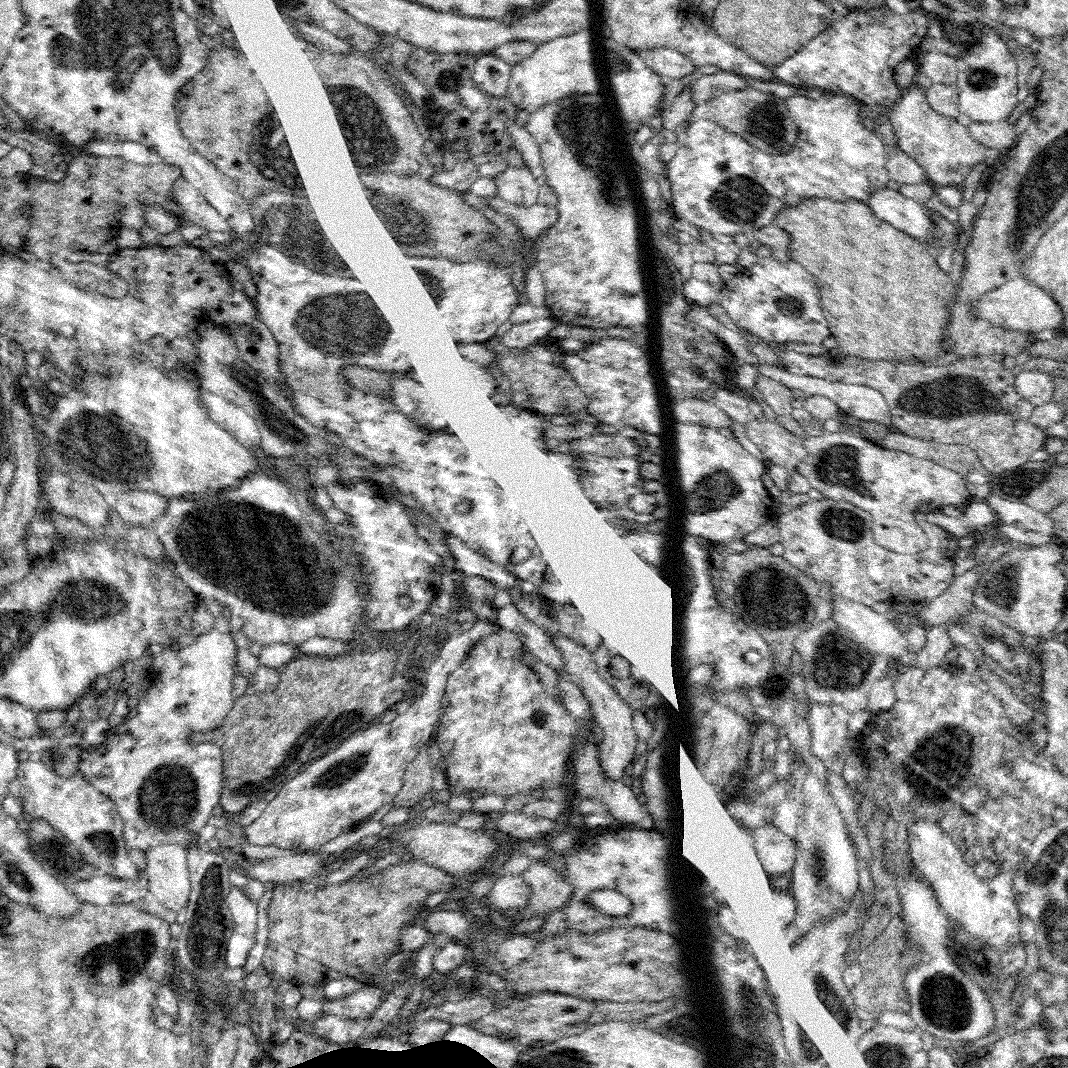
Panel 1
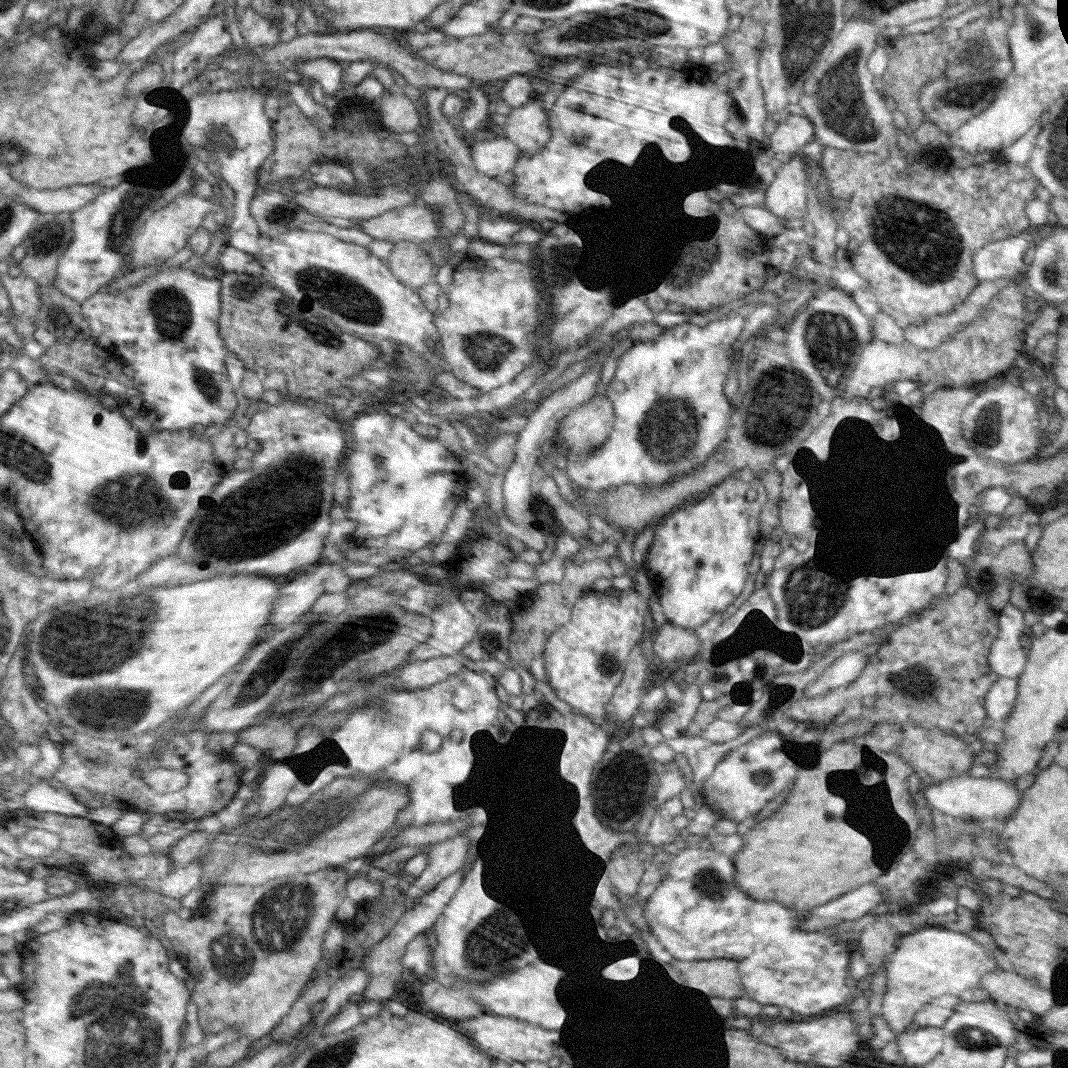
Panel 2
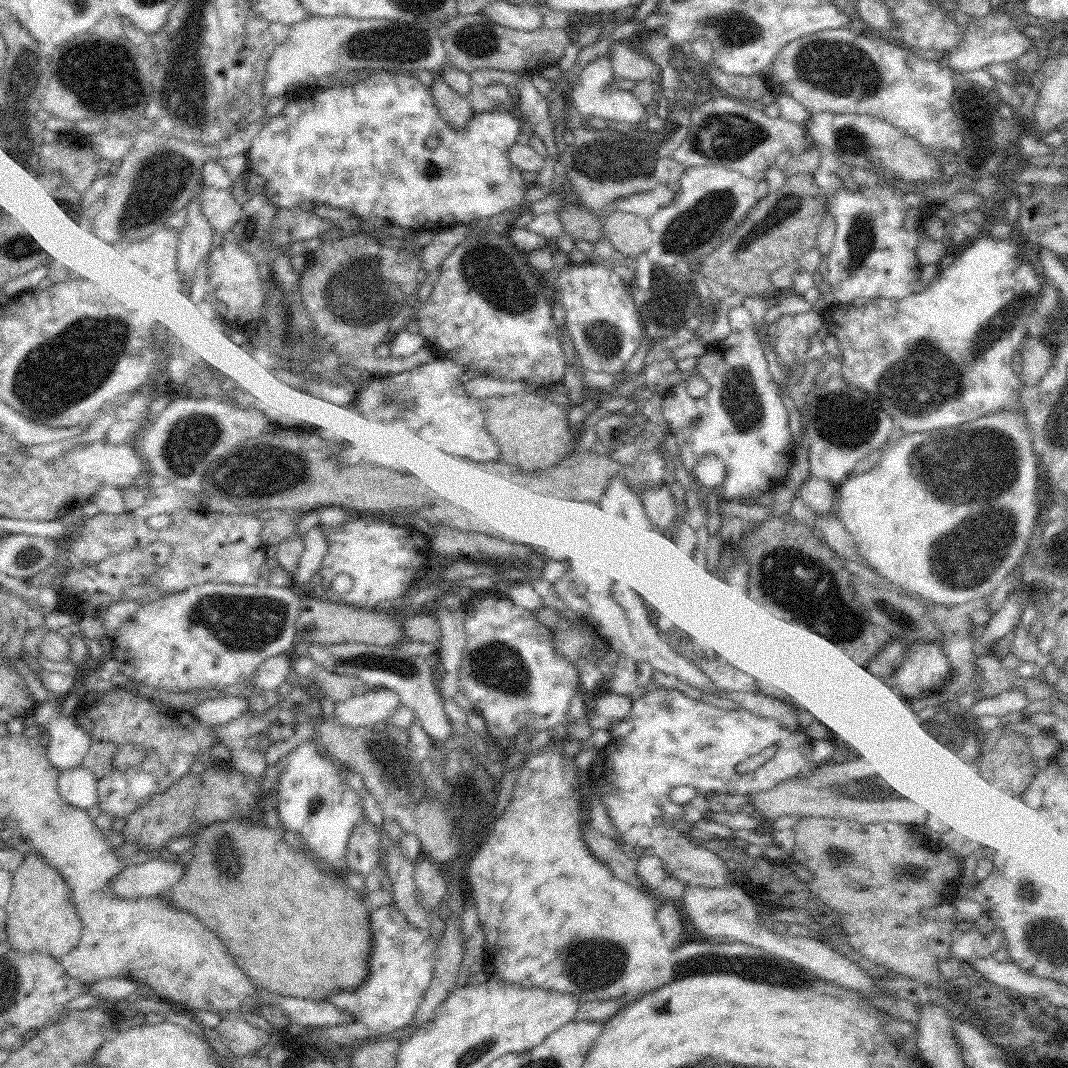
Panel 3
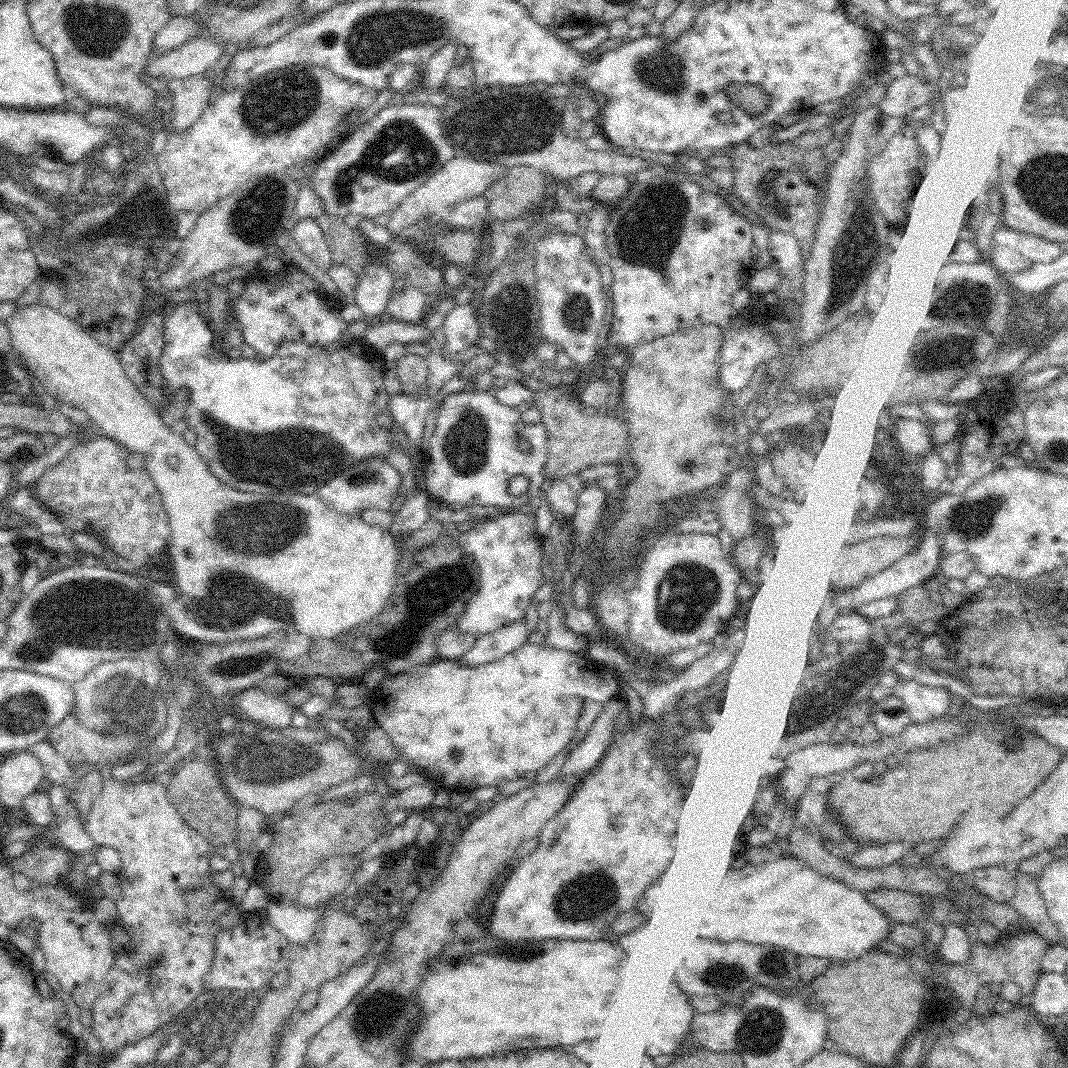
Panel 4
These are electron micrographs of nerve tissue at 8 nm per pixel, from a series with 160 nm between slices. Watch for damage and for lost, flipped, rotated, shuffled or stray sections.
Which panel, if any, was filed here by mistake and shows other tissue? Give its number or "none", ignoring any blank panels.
none

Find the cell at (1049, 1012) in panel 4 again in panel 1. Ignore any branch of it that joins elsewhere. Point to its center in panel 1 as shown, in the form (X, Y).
(940, 67)

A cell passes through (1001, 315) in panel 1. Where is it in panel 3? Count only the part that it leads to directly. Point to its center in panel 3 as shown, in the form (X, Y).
(157, 877)

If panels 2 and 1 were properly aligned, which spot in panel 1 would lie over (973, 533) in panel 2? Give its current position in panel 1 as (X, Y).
(996, 520)

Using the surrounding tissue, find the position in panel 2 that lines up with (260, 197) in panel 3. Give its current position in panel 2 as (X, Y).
(745, 140)

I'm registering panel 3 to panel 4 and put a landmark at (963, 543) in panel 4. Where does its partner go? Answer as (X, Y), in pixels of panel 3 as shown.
(259, 639)

